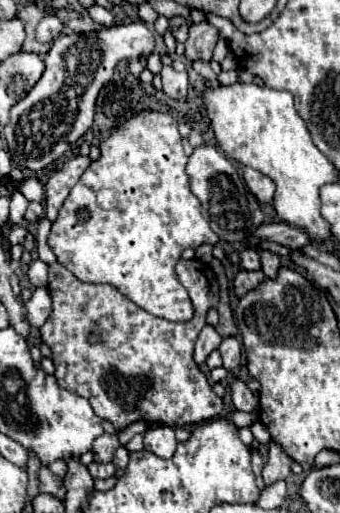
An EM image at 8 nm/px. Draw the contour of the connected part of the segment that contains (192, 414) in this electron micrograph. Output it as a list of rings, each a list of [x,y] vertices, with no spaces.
[[[180,259],[176,265],[176,277],[190,293],[190,299],[196,309],[196,315],[186,323],[172,323],[154,317],[136,303],[132,303],[116,287],[106,283],[84,283],[74,277],[64,265],[50,265],[48,289],[54,301],[54,309],[48,321],[40,327],[40,335],[42,341],[52,349],[52,359],[56,365],[54,377],[62,389],[86,397],[96,415],[104,421],[110,421],[116,429],[124,429],[136,421],[146,421],[150,425],[184,427],[192,423],[210,421],[222,415],[224,411],[222,397],[212,391],[204,373],[194,363],[194,343],[198,339],[200,329],[206,325],[206,313],[210,307],[218,305],[218,283],[214,279],[212,269],[196,259]]]

